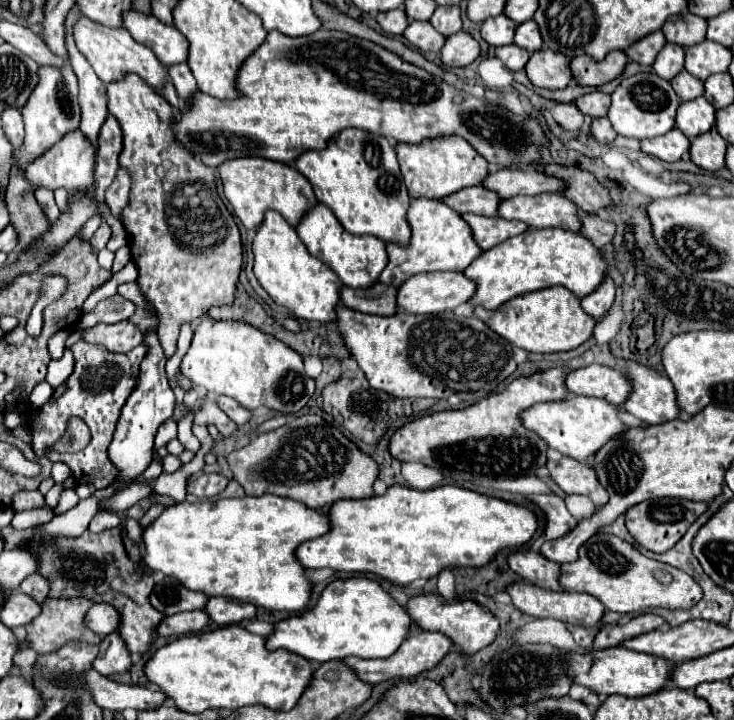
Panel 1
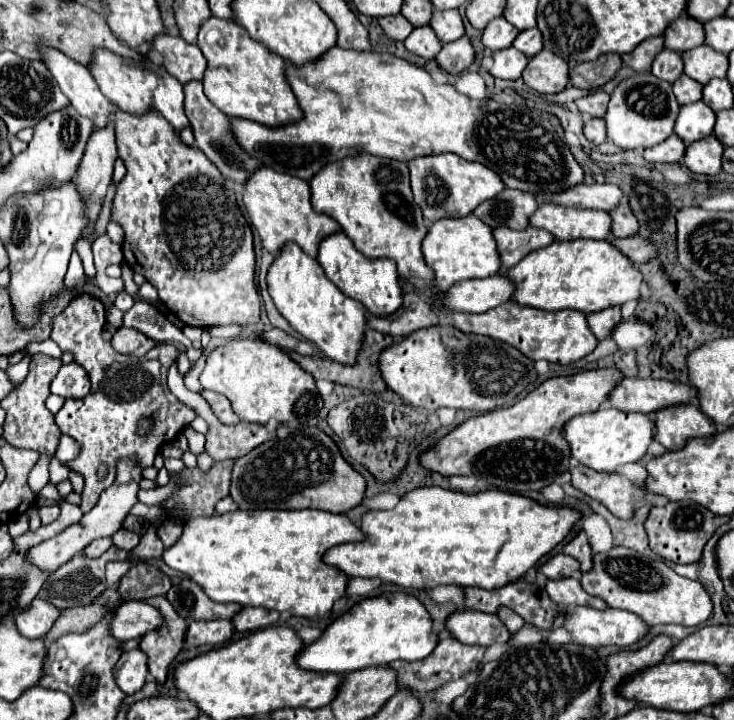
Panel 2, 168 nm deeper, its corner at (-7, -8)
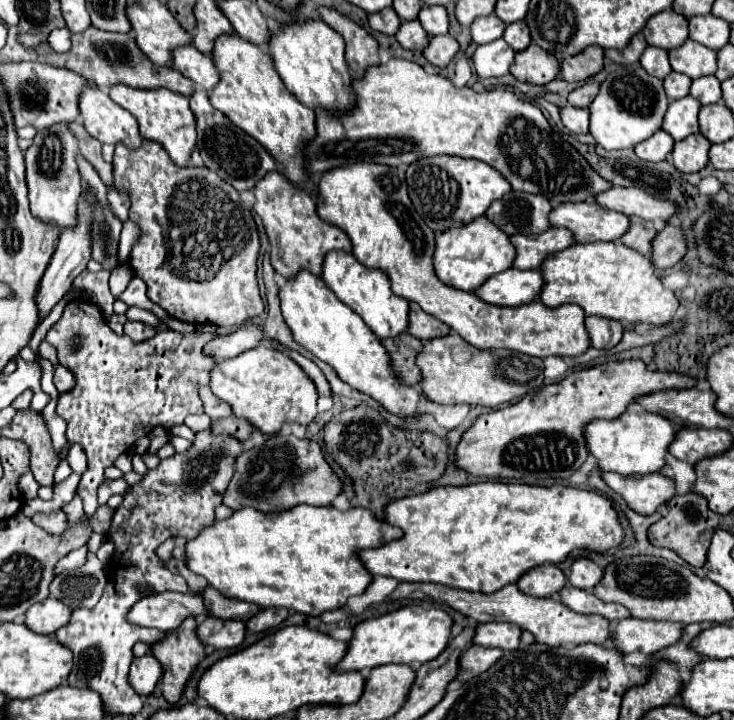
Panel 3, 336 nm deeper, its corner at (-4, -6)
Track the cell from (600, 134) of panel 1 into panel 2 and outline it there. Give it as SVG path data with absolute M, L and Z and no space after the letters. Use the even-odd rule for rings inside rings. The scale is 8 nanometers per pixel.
M596 117L588 119L588 121L584 123L582 133L584 133L584 137L586 137L590 143L594 143L594 145L600 145L600 143L606 141L606 125L604 125L602 119L596 119Z

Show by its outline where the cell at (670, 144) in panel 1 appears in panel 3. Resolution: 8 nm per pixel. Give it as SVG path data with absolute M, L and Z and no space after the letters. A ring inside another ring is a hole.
M657 131L651 139L645 139L645 143L639 143L635 147L635 153L643 161L665 161L673 151L673 137L665 131Z

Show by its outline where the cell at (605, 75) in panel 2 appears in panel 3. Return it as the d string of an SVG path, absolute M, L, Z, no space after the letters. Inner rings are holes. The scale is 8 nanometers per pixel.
M589 47L581 55L565 57L561 63L561 77L569 83L585 81L603 69L605 51L601 47Z

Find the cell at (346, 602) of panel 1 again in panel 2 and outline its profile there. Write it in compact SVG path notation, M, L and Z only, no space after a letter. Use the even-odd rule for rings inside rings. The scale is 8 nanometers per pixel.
M396 591L356 603L354 609L336 619L316 643L304 647L304 653L298 655L298 663L318 673L352 673L366 667L390 665L398 659L424 659L436 645L438 637L434 635L432 617L426 607L416 597Z

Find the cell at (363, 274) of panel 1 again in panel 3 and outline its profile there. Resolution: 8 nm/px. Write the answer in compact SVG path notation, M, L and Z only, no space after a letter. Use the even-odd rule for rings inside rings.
M331 251L325 255L321 277L331 287L331 291L337 295L339 301L349 305L357 315L363 317L363 321L371 327L371 331L377 337L381 337L381 339L383 337L395 337L407 329L409 301L391 291L391 283L389 283L389 277L385 271L365 269L347 251Z

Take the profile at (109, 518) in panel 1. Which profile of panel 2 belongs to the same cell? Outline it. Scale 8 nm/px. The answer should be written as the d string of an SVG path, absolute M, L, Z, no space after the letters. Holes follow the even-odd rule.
M96 539L96 541L92 541L84 551L82 551L82 555L84 557L88 557L88 559L96 559L96 557L100 557L106 549L110 549L112 547L112 539Z

